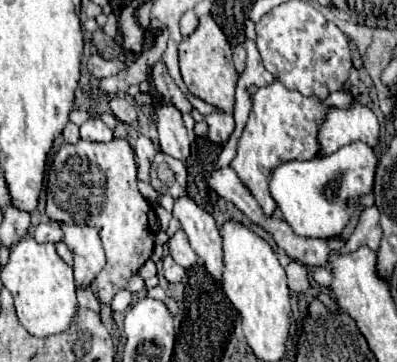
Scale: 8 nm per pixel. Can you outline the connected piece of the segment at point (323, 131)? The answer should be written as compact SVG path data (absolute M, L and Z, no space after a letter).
M357 100L349 110L331 108L327 120L319 128L319 156L331 154L355 140L363 140L371 146L377 146L379 142L379 122L375 114Z

